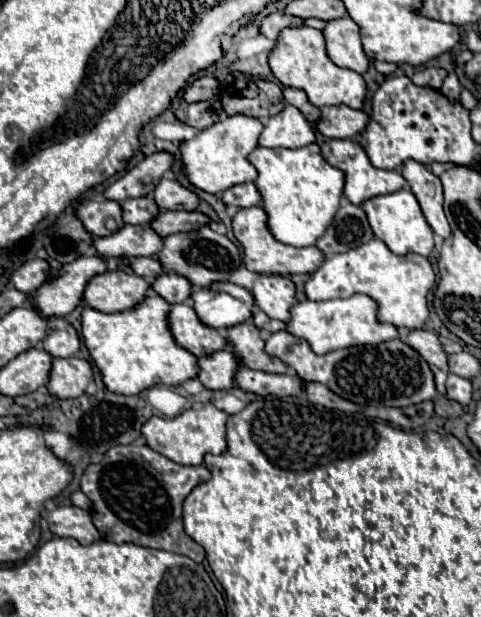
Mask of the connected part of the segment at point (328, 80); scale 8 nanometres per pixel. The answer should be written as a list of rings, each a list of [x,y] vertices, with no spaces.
[[[286,28],[280,32],[278,44],[270,54],[270,68],[274,76],[284,84],[292,88],[300,88],[308,94],[312,104],[318,108],[324,106],[336,106],[336,104],[346,104],[350,108],[362,108],[364,98],[366,98],[366,82],[362,74],[346,70],[336,66],[328,54],[326,54],[326,40],[324,32],[316,28]]]

